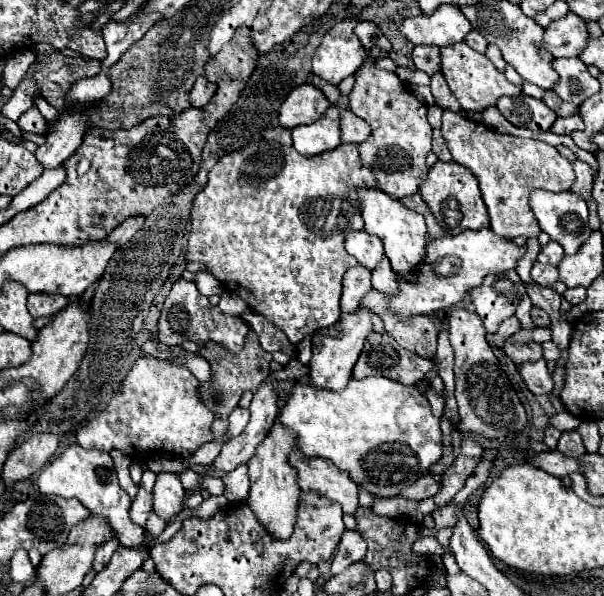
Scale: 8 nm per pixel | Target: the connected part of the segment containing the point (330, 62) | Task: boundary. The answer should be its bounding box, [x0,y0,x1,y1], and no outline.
[313,19,367,85]

